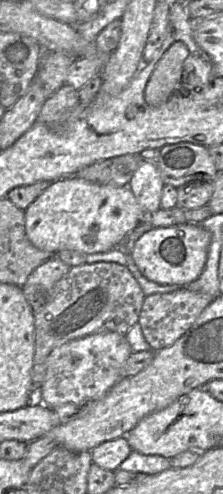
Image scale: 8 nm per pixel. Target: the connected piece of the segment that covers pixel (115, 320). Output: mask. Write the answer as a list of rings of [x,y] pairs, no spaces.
[[[97,262],[92,264],[84,263],[79,266],[70,267],[68,273],[64,275],[56,284],[54,285],[52,294],[48,302],[39,310],[34,312],[34,326],[35,326],[35,351],[34,351],[34,358],[33,358],[33,368],[32,368],[32,381],[33,381],[33,394],[36,394],[36,390],[43,384],[45,377],[46,377],[46,361],[49,354],[52,352],[53,349],[70,342],[72,340],[80,339],[86,337],[88,335],[103,333],[103,332],[116,332],[122,336],[125,336],[129,329],[138,322],[140,311],[142,308],[142,304],[144,301],[145,295],[140,288],[137,281],[134,279],[133,275],[127,268],[127,266],[120,265],[114,262]]]

